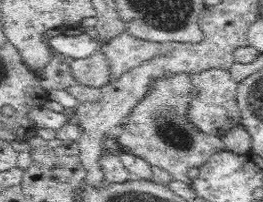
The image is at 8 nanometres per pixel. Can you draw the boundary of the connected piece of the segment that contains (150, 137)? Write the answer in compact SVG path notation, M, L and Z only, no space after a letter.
M186 73L173 74L159 78L149 89L147 95L128 113L121 123L120 131L115 133L116 141L120 143L121 150L143 158L148 164L160 167L163 171L171 173L175 180L192 185L193 180L187 175L191 167L203 165L211 153L223 149L221 139L197 130L193 124L187 122L185 113L191 101L191 80Z

